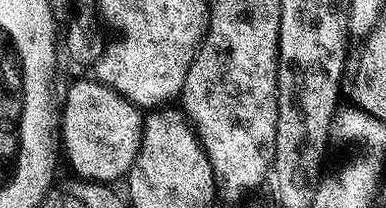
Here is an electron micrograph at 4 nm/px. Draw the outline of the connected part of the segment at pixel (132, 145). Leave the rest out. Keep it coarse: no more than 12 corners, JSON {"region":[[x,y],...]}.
{"region":[[95,78],[73,79],[58,116],[81,181],[123,181],[141,109]]}

